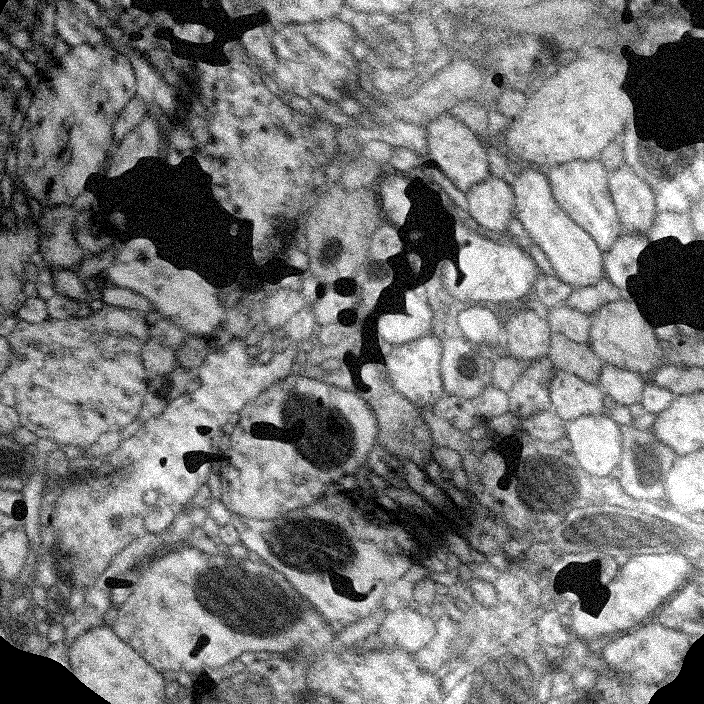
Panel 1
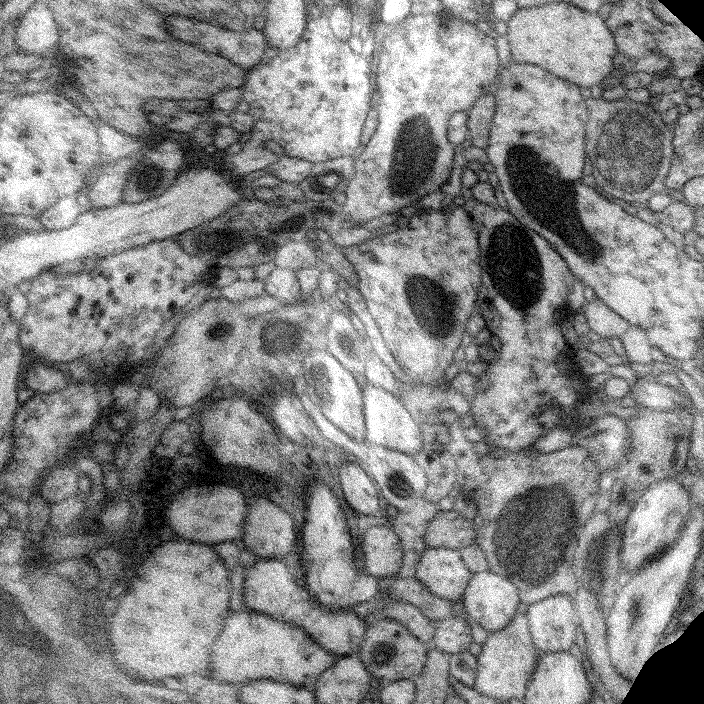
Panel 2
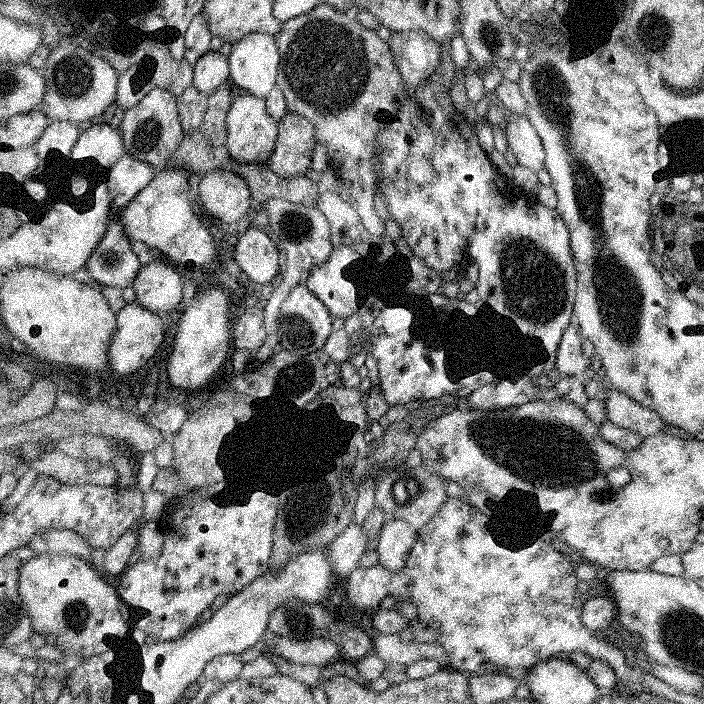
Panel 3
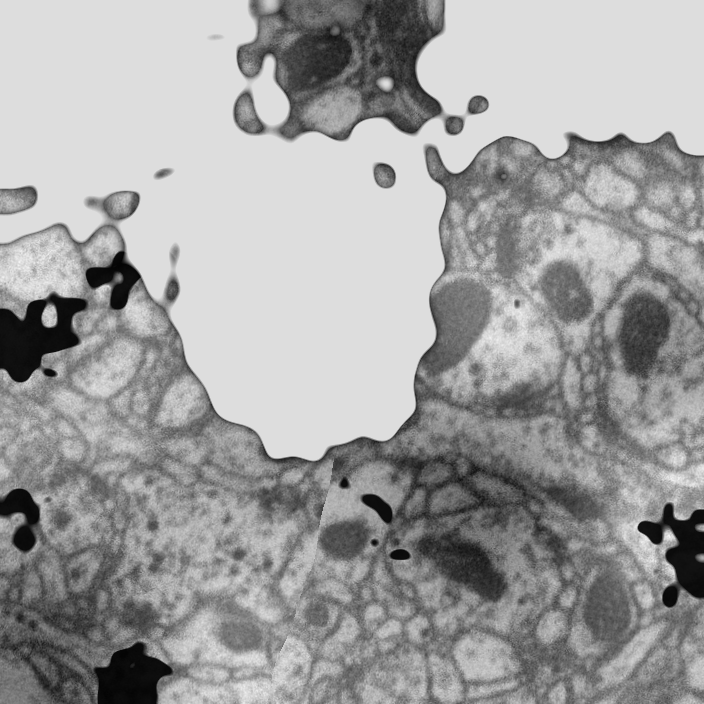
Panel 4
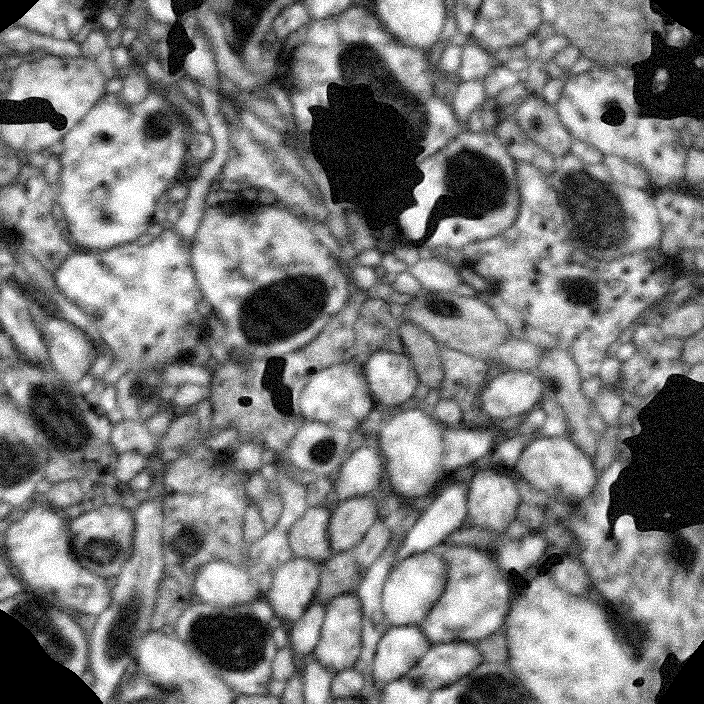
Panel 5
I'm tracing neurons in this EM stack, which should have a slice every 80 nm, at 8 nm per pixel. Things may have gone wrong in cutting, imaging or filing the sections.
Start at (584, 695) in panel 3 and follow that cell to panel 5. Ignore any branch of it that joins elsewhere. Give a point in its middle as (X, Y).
(415, 15)

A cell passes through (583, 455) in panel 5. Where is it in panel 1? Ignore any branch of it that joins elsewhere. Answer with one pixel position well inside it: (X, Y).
(456, 152)

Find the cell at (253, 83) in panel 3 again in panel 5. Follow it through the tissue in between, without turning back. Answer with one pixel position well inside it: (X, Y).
(217, 581)

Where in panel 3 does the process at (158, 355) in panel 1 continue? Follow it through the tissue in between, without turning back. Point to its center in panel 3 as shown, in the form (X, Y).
(397, 539)

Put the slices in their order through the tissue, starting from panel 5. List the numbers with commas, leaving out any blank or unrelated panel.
5, 4, 1, 2, 3

